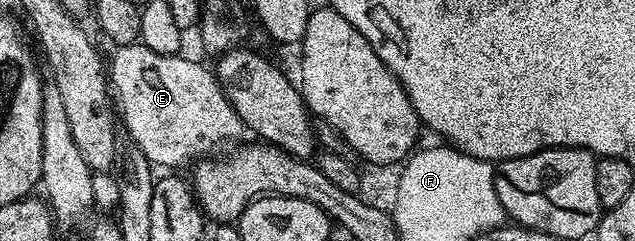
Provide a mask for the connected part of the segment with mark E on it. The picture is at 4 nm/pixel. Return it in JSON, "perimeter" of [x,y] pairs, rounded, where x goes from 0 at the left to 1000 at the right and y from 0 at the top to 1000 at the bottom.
{"perimeter":[[[219,174],[184,195],[178,216],[183,220],[176,232],[176,274],[173,257],[173,349],[186,419],[186,465],[192,485],[194,527],[202,535],[203,568],[214,610],[224,622],[235,680],[241,689],[260,680],[265,693],[260,701],[276,701],[271,697],[276,680],[290,680],[302,660],[307,668],[332,635],[328,627],[339,598],[346,598],[351,581],[365,581],[378,544],[386,544],[387,519],[373,473],[365,419],[353,394],[345,328],[339,311],[332,315],[318,270],[294,249],[290,224],[274,232],[243,224],[243,207]]]}

